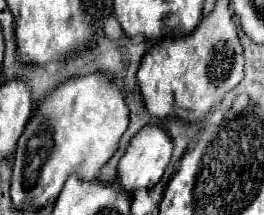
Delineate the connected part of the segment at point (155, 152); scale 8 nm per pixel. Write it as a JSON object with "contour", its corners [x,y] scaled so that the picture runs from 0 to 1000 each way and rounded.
{"contour":[[[595,591],[534,600],[489,665],[443,767],[443,851],[489,907],[519,879],[572,879],[617,823],[648,740],[655,665],[640,628]]]}

